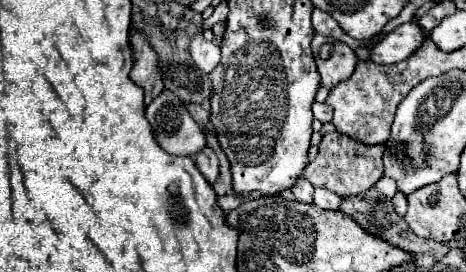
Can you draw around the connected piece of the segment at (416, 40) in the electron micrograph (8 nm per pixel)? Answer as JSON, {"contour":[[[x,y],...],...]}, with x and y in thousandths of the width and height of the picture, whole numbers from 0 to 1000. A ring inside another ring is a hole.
{"contour":[[[867,85],[854,92],[845,114],[837,114],[811,165],[794,188],[794,224],[811,239],[841,239],[863,224],[867,210],[884,202],[893,165],[901,173],[901,151],[910,151],[910,114],[901,114],[897,85]]]}

